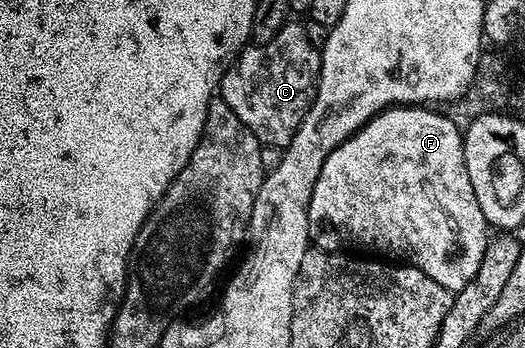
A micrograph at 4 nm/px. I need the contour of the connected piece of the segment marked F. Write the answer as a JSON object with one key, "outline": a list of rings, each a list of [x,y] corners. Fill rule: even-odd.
{"outline":[[[393,106],[385,108],[372,117],[364,127],[357,130],[349,140],[344,140],[326,158],[322,170],[318,174],[318,182],[314,182],[314,194],[310,198],[310,210],[308,211],[308,234],[314,241],[315,247],[323,248],[325,252],[344,252],[361,248],[361,253],[375,254],[380,258],[391,258],[396,262],[407,262],[411,267],[422,270],[434,282],[440,286],[446,286],[453,294],[461,292],[478,274],[478,266],[488,249],[490,239],[490,225],[488,219],[482,214],[482,206],[478,206],[478,198],[474,198],[474,186],[470,186],[470,174],[466,174],[466,162],[464,161],[464,138],[461,130],[450,122],[432,106]]]}

